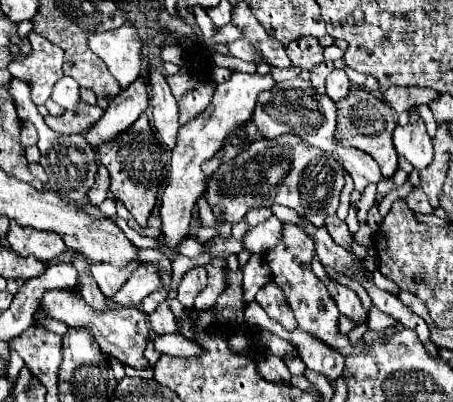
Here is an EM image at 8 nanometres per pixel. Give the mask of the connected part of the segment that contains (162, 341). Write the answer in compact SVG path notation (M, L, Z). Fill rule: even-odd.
M178 332L164 334L164 336L156 336L154 338L154 348L158 352L170 354L170 356L198 356L200 354L200 346L194 344L192 340L184 338Z

